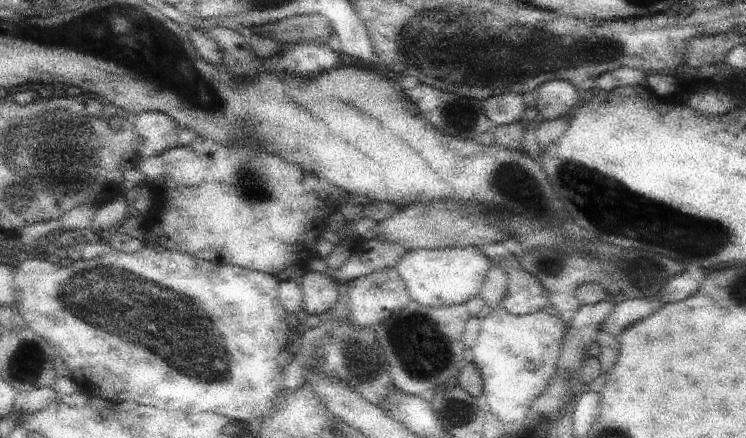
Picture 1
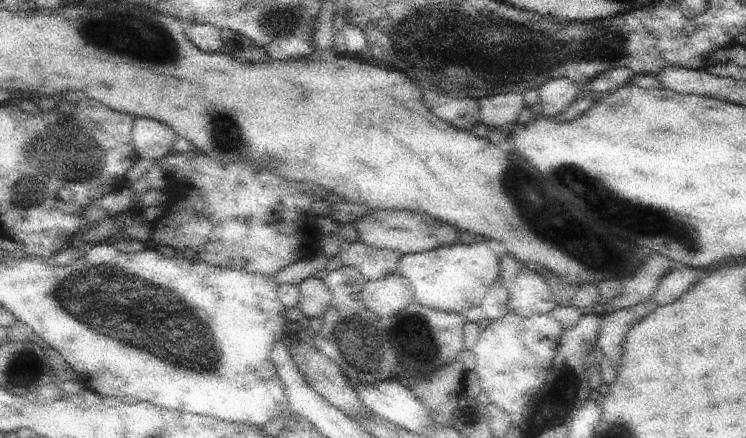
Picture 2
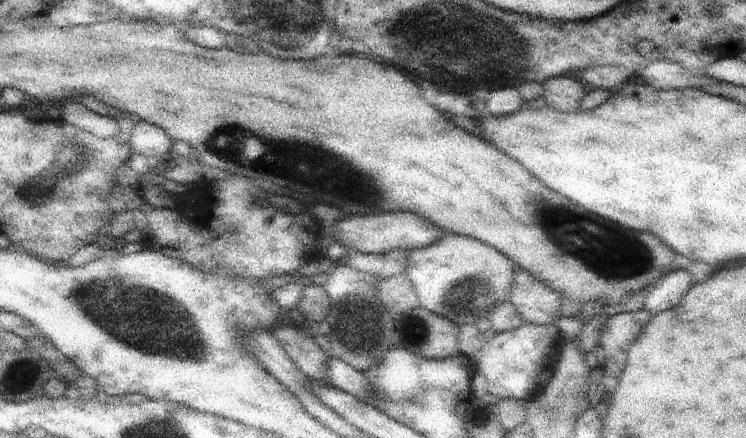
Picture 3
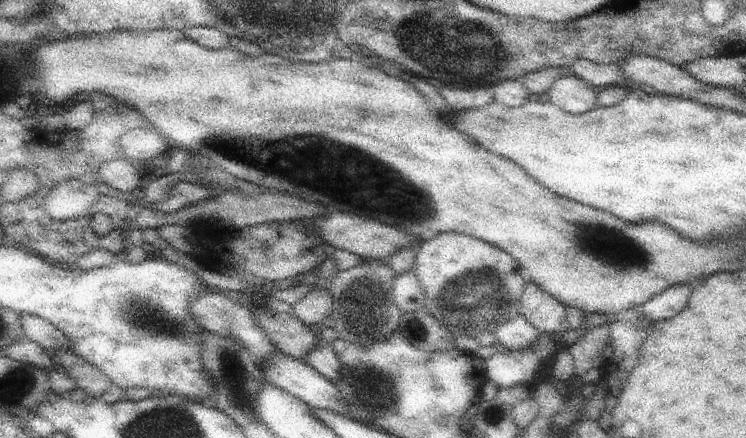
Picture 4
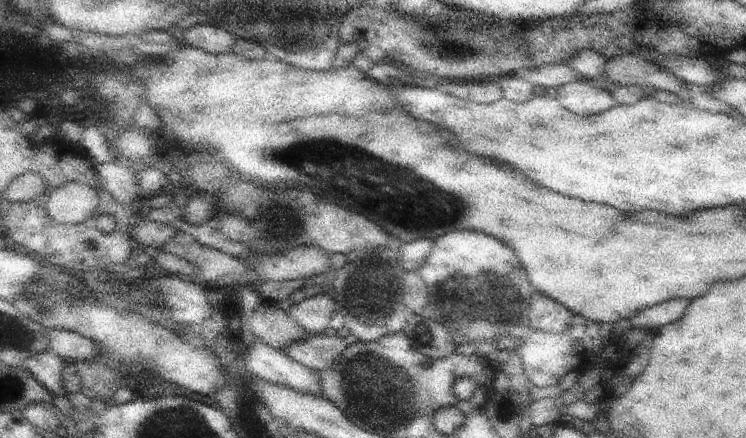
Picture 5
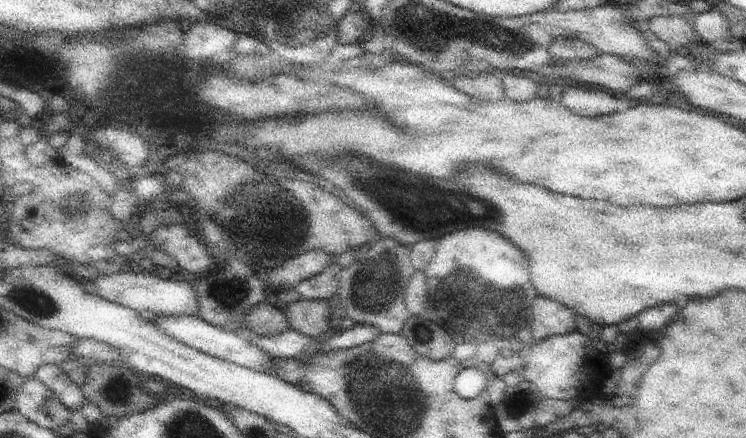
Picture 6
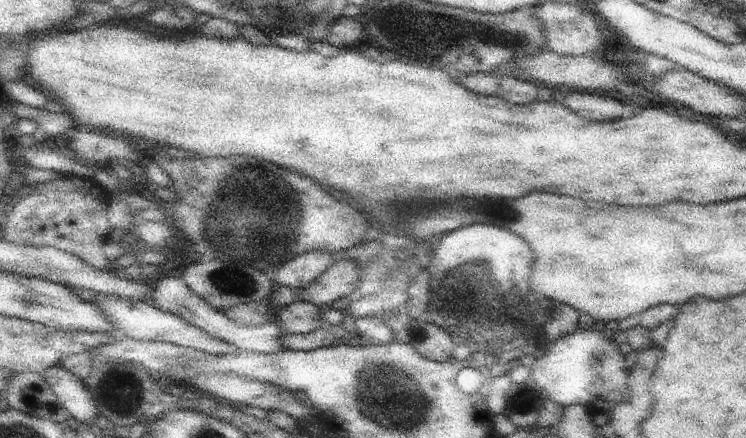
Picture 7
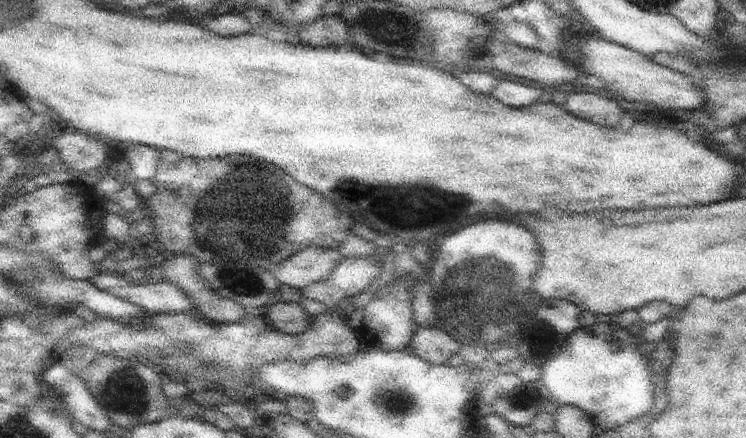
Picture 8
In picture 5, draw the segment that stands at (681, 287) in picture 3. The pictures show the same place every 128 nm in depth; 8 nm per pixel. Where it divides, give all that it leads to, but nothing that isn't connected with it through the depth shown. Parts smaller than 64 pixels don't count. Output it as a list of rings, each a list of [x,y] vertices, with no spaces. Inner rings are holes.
[[[672,298],[672,300],[648,307],[632,318],[633,328],[653,332],[660,330],[663,326],[682,318],[688,308],[688,302],[690,300],[684,300],[684,298],[682,300]]]

